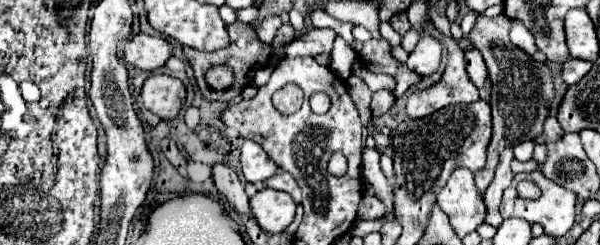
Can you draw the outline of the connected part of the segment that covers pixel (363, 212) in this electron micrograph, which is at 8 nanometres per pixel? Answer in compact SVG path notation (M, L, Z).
M364 196L360 200L360 206L358 206L358 218L360 220L376 220L376 218L384 216L386 212L388 212L388 208L376 196Z

